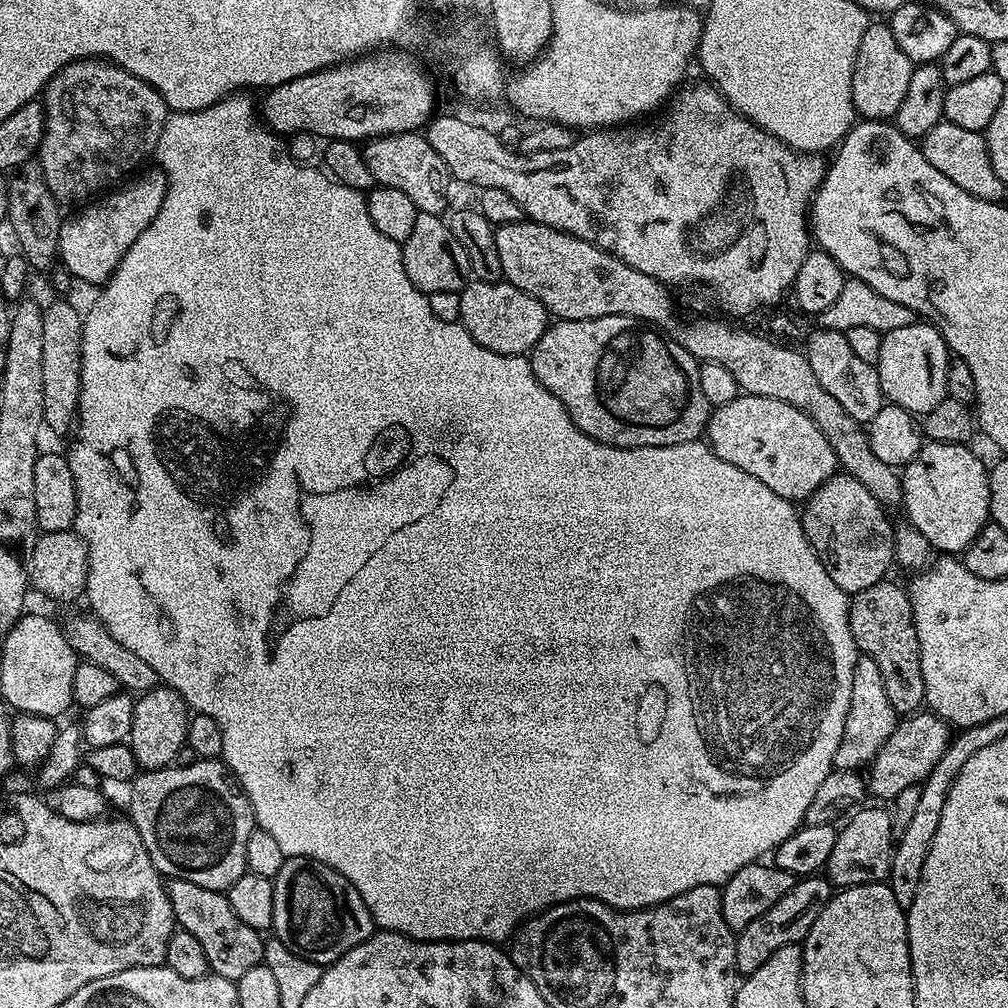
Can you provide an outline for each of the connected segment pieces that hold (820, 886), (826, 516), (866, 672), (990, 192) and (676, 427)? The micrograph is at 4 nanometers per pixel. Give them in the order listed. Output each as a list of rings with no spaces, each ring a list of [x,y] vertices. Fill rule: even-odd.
[[[823,875],[805,876],[797,879],[796,884],[790,890],[786,890],[786,895],[778,898],[770,910],[766,910],[750,922],[750,926],[743,928],[736,933],[736,970],[741,977],[754,974],[774,950],[782,950],[782,946],[800,944],[808,936],[810,926],[822,914],[822,910],[834,895],[833,885],[829,884]]]
[[[837,474],[822,482],[803,505],[800,524],[806,538],[826,566],[826,574],[834,578],[843,592],[861,592],[889,575],[888,567],[894,564],[895,538],[893,521],[888,521],[887,515],[878,498],[858,478],[847,474]]]
[[[863,654],[857,655],[854,666],[854,682],[850,686],[850,710],[846,714],[846,726],[842,742],[838,742],[838,750],[832,759],[839,771],[851,772],[871,765],[873,758],[882,750],[886,738],[894,734],[898,723],[898,713],[890,706],[890,698],[886,698],[886,686],[882,683],[882,673],[874,658]]]
[[[943,119],[934,126],[925,136],[918,141],[920,152],[934,166],[934,170],[942,170],[954,186],[962,186],[966,194],[974,194],[974,198],[994,200],[997,202],[1005,199],[1006,185],[998,174],[994,174],[994,166],[990,166],[990,154],[988,142],[984,132],[974,130],[962,130],[962,126],[954,126],[950,121]]]
[[[629,316],[556,320],[538,338],[530,359],[538,382],[566,406],[574,426],[598,442],[615,448],[678,446],[705,435],[710,405],[699,385],[700,364],[677,340],[661,334],[643,320]]]

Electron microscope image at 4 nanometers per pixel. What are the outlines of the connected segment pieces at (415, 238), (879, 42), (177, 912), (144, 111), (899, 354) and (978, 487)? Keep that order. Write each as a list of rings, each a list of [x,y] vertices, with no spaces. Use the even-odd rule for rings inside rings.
[[[420,211],[418,218],[414,218],[414,231],[411,232],[410,238],[406,238],[400,253],[402,266],[406,266],[406,278],[414,282],[419,292],[427,294],[450,290],[461,293],[470,282],[470,262],[462,250],[462,245],[454,239],[454,234],[450,234],[448,221],[443,215]]]
[[[869,23],[866,34],[862,34],[862,42],[858,42],[858,54],[854,62],[852,101],[857,117],[865,120],[891,121],[898,106],[902,106],[902,97],[910,87],[913,67],[912,60],[906,58],[906,54],[902,54],[902,46],[898,46],[891,27],[887,23]]]
[[[169,879],[166,887],[177,925],[198,938],[202,950],[206,950],[209,969],[215,975],[235,982],[242,978],[242,974],[246,974],[246,970],[261,964],[264,958],[261,933],[246,926],[246,922],[242,922],[238,914],[234,914],[224,892],[206,890],[206,886],[197,886],[195,882],[174,879]]]
[[[103,58],[75,60],[58,70],[42,93],[42,103],[46,115],[38,159],[50,192],[65,205],[83,203],[96,193],[111,189],[122,176],[135,173],[141,167],[139,164],[155,153],[156,143],[170,115],[168,103],[154,86]]]
[[[917,322],[883,333],[882,348],[878,350],[875,366],[885,401],[902,406],[902,410],[917,418],[924,417],[934,410],[934,406],[938,406],[938,402],[949,399],[946,386],[949,363],[949,346],[930,323]]]
[[[924,442],[920,453],[902,469],[902,494],[906,520],[925,535],[931,547],[940,554],[960,554],[974,542],[974,538],[989,523],[990,486],[989,469],[971,452],[968,444],[933,444]]]

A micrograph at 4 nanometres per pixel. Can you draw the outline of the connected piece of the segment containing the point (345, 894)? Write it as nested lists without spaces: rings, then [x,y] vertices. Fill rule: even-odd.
[[[293,856],[285,859],[272,885],[274,922],[271,931],[275,939],[290,946],[294,954],[327,966],[372,936],[372,915],[366,902],[362,902],[362,894],[330,866],[305,856]]]

